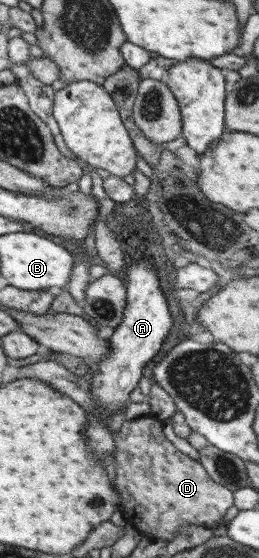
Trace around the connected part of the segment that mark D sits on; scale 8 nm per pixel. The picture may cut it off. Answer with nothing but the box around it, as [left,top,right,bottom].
[112,416,233,541]

